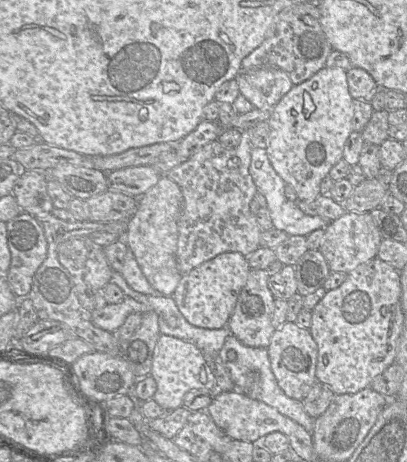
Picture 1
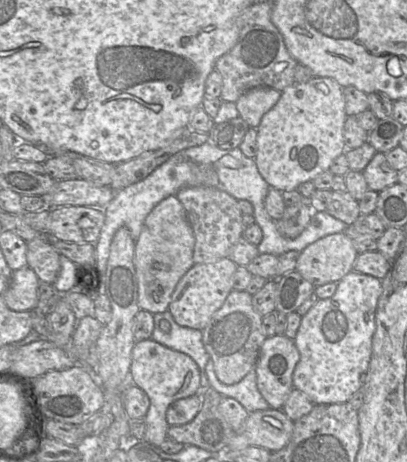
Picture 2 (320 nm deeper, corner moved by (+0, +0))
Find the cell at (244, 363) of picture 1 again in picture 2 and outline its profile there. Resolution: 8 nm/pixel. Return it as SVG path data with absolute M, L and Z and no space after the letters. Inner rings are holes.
M211 358L207 362L205 370L209 384L214 390L224 397L237 400L249 413L270 408L270 405L258 390L255 368L251 369L240 382L233 385L223 384L217 378Z

